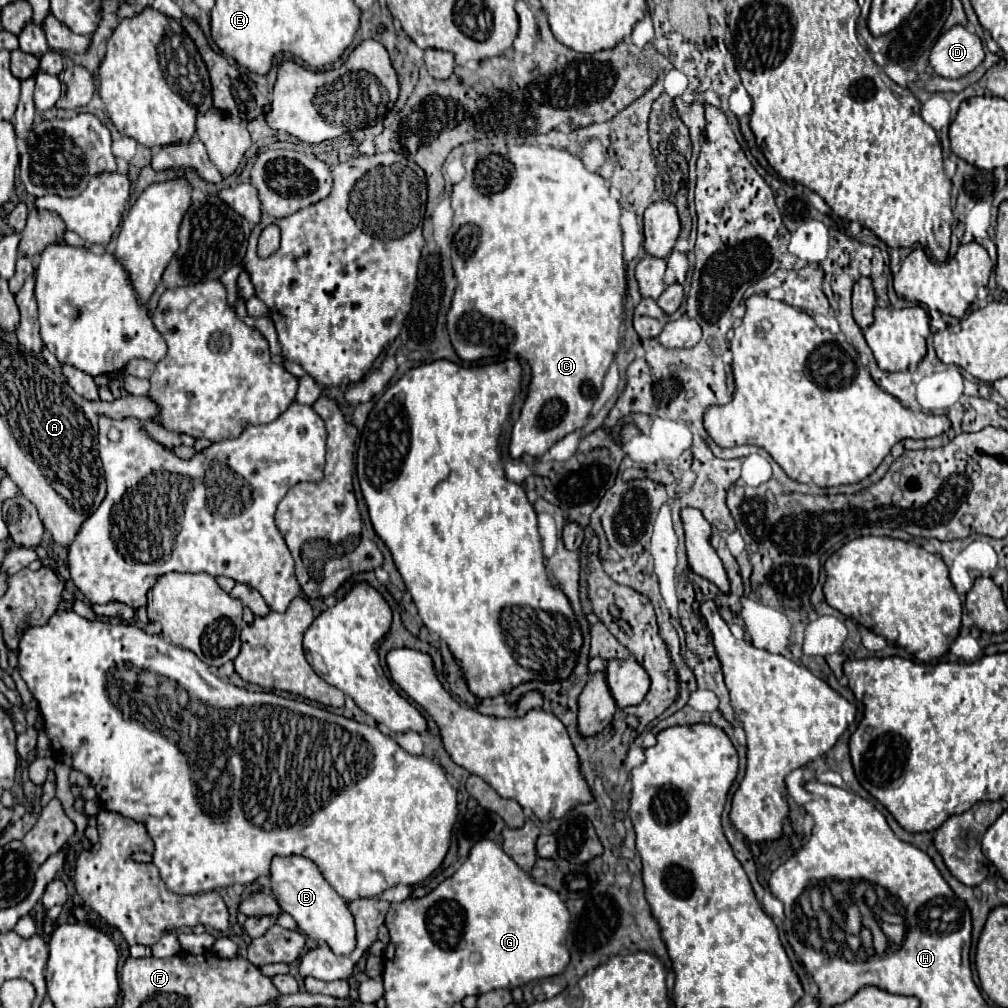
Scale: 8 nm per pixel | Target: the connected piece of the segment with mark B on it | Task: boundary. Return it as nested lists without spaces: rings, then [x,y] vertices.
[[[275,856],[271,862],[271,888],[283,912],[291,914],[299,930],[313,940],[323,940],[335,954],[351,954],[355,948],[355,924],[345,900],[323,878],[317,864],[305,856]]]

